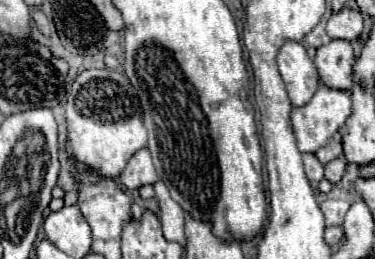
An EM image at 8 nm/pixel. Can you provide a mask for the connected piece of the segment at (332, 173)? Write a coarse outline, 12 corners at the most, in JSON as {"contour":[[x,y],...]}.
{"contour":[[337,158],[325,166],[331,184],[343,178],[347,162]]}

